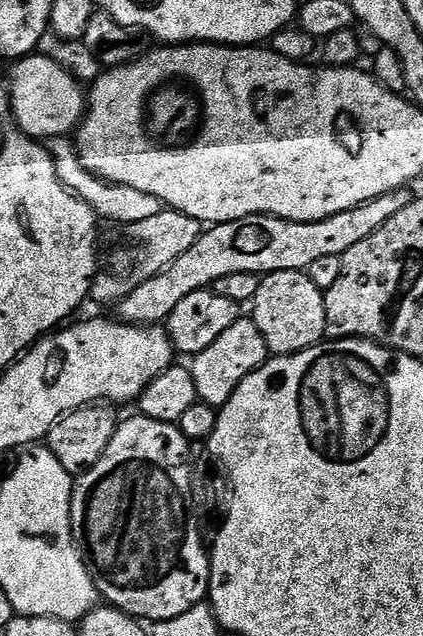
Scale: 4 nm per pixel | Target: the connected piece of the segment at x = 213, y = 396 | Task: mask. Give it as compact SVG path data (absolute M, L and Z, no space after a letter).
M242 319L231 323L231 327L227 327L227 331L223 331L223 335L215 339L215 343L211 343L211 347L207 347L192 358L191 368L198 398L209 405L223 407L232 401L239 383L263 365L269 356L267 343L253 320Z

